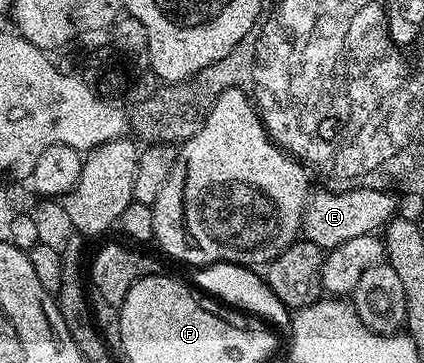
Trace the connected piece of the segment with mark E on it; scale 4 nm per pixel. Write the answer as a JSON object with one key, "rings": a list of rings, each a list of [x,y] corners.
{"rings":[[[356,187],[342,189],[345,189],[342,193],[314,192],[305,206],[305,216],[301,219],[304,240],[315,243],[322,251],[339,247],[339,243],[347,243],[347,239],[359,239],[359,235],[384,230],[398,212],[392,192]]]}

